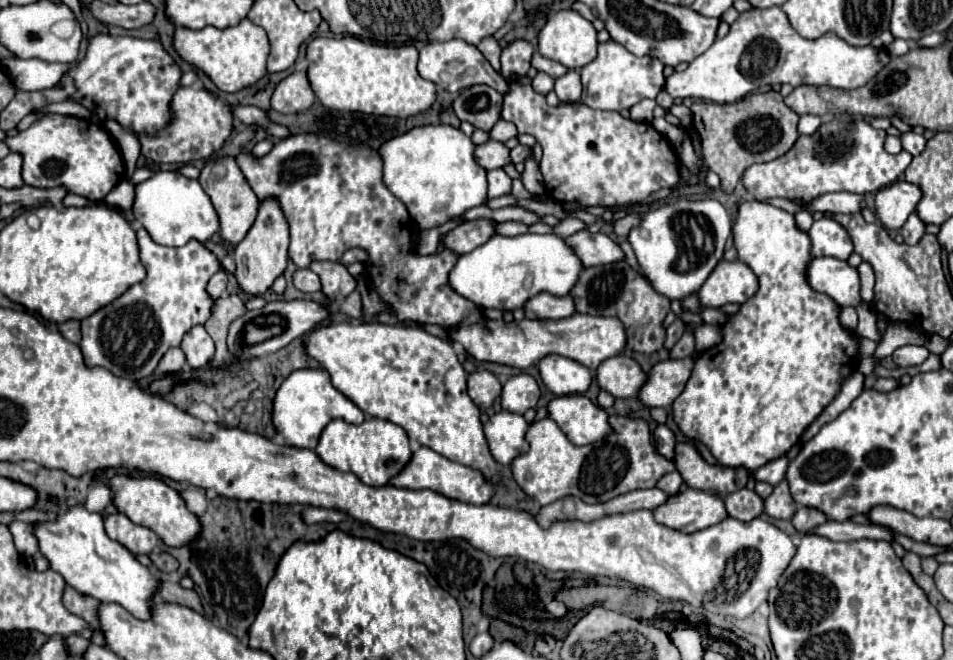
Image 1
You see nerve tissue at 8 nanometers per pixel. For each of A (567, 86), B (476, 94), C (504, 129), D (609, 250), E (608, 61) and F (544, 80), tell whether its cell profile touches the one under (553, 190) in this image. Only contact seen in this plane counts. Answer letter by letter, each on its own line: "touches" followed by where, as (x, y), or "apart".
A: touches (569, 102)
B: touches (502, 105)
C: touches (510, 122)
D: apart
E: touches (598, 109)
F: touches (536, 90)

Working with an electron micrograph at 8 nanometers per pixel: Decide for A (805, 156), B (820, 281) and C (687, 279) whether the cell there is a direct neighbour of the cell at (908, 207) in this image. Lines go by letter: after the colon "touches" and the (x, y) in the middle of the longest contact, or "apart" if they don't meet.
A: touches (885, 186)
B: apart
C: apart

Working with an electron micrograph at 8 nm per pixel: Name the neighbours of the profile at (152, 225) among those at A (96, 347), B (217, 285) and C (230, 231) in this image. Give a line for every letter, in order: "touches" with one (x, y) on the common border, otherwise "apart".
A: touches (163, 244)
B: apart
C: touches (211, 203)

